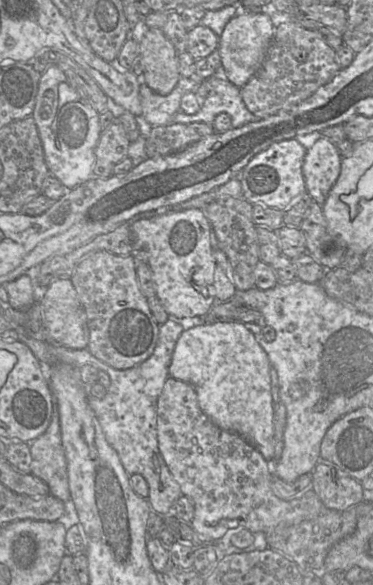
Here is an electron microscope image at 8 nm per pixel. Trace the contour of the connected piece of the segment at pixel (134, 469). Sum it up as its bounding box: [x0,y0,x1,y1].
[88,319,184,517]

